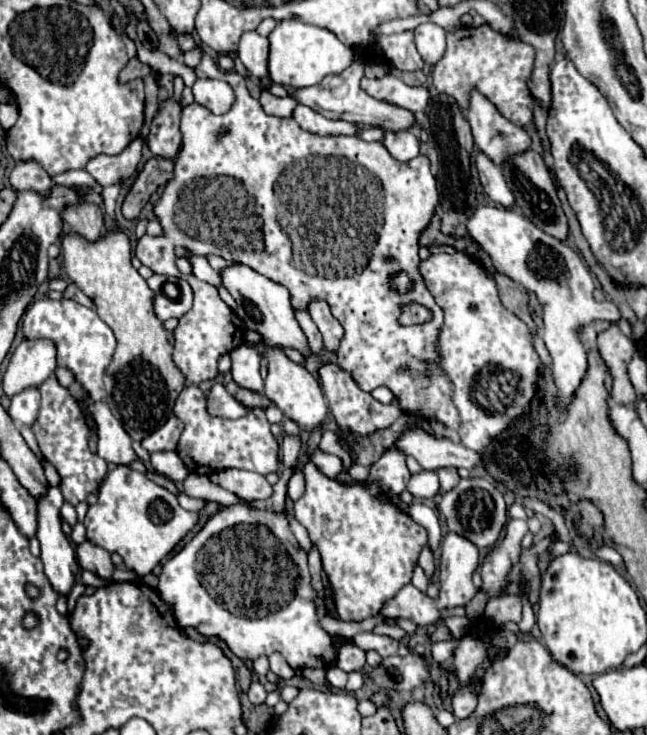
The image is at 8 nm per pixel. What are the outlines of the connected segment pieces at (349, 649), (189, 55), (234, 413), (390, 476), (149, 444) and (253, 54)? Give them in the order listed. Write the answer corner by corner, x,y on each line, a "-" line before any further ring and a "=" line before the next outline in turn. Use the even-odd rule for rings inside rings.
343,644
337,652
337,668
345,672
361,672
365,668
365,652
355,644
=
195,46
195,50
189,50
189,52
183,52
183,64
195,68
199,62
201,62
201,56
203,56
203,50
199,46
=
213,384
213,388
207,394
207,410
209,414
217,414
223,418
241,418
247,414
247,406
237,402
223,384
=
387,450
369,470
369,482
377,482
389,496
401,494
409,482
409,470
405,464
405,454
397,450
=
171,416
163,428
159,428
155,434
143,440
143,448
149,450
151,454
163,452
163,450
175,450
181,430
183,430
183,422
177,416
=
243,32
237,56
245,64
245,68
255,76
263,78
267,76
267,56
269,56
269,40
265,36
259,36
257,32

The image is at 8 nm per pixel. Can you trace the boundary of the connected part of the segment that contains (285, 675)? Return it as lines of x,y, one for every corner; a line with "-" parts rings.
279,652
271,654
271,656
269,656
269,662
271,662
271,670
273,670
279,678
289,680
289,678
295,676
295,670
287,664
287,660
283,658
283,654
279,654

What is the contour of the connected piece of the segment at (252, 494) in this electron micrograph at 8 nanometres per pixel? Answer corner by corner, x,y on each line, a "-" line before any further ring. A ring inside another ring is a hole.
219,470
217,474
211,474
209,480
245,500
269,498
273,494
273,486
265,480
265,476
251,470

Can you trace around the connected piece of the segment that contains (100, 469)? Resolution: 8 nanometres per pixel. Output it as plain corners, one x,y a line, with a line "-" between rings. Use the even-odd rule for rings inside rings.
53,374
39,386
39,390
41,390
41,406
37,420
31,424
31,430
39,442
43,456
57,468
61,476
61,492
65,500
71,504
79,504
99,488
99,484
107,474
107,462
89,450
91,428
85,420
85,412
79,400
73,398
71,392
65,386
61,386
-
81,474
87,476
87,482
79,482

